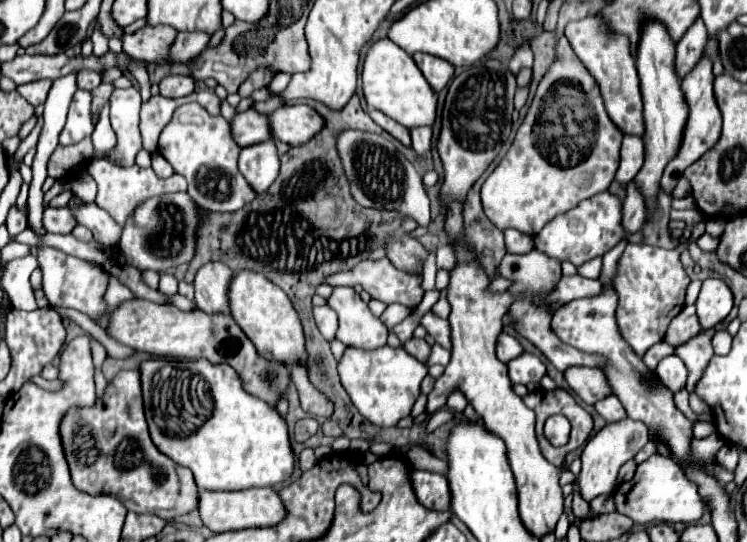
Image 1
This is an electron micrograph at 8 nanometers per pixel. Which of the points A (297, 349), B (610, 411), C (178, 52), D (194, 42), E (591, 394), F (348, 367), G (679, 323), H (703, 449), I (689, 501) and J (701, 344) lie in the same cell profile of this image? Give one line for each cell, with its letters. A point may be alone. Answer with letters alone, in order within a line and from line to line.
A
B
C D
E
F
G
H
I
J

